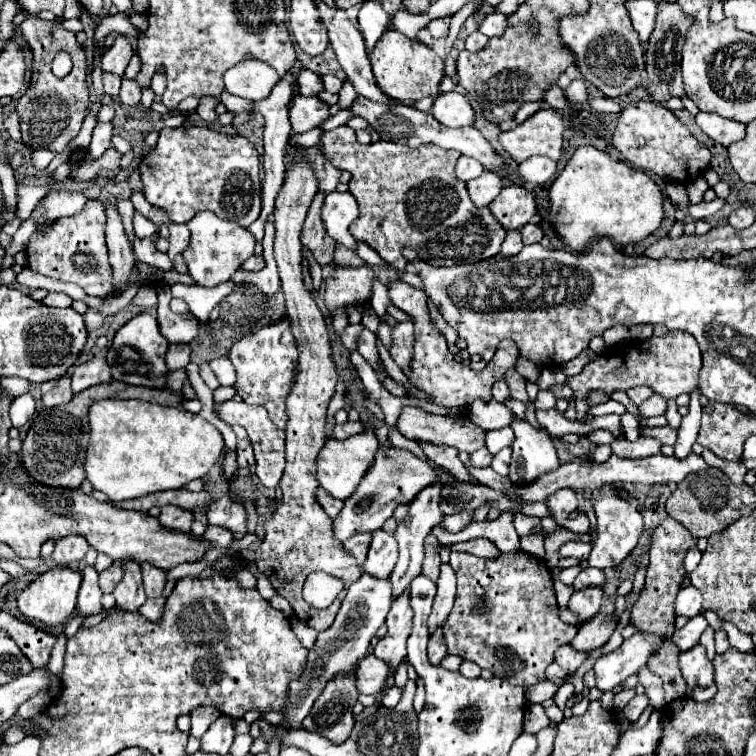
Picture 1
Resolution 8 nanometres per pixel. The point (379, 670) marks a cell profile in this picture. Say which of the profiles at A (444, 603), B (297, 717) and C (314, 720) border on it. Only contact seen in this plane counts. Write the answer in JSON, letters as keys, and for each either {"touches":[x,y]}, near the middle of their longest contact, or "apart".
{"A":"apart","B":{"touches":[357,662]},"C":{"touches":[355,684]}}

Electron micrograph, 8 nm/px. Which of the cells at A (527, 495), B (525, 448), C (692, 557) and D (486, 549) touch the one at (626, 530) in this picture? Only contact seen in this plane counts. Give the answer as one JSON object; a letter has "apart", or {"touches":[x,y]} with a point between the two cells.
{"A":{"touches":[607,484]},"B":"apart","C":"apart","D":"apart"}

